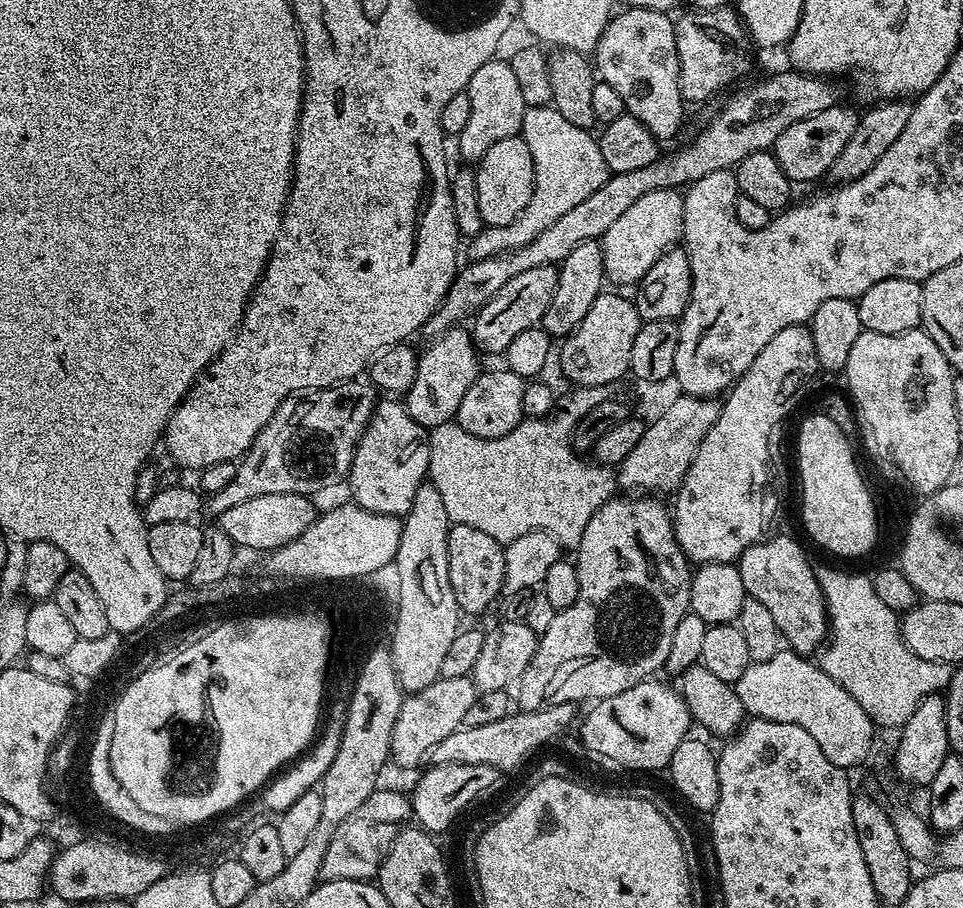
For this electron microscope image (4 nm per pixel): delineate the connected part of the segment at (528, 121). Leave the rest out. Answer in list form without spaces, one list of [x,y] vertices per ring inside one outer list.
[[[552,105],[527,107],[520,130],[523,141],[530,146],[530,158],[534,158],[534,194],[530,194],[526,210],[517,220],[510,222],[510,226],[486,226],[467,241],[469,261],[485,260],[518,246],[526,246],[526,242],[534,242],[542,230],[558,222],[562,214],[590,198],[598,186],[608,181],[610,173],[606,158],[602,158],[599,139],[589,129],[569,122]]]

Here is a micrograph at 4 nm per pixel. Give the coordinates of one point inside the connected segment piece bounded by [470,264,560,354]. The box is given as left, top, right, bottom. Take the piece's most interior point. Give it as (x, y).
(521, 305)

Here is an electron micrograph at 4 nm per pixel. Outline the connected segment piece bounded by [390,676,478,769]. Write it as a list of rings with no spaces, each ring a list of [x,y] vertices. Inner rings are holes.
[[[466,676],[435,680],[420,692],[405,695],[402,710],[398,712],[398,722],[394,724],[391,763],[400,768],[419,769],[434,746],[463,725],[466,710],[474,706],[477,695],[475,684]]]

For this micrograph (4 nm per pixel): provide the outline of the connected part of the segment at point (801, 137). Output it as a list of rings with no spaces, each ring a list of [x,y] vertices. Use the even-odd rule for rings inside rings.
[[[837,106],[822,110],[810,118],[802,118],[802,122],[794,122],[794,126],[786,126],[786,130],[778,134],[774,145],[776,161],[782,174],[786,174],[786,178],[797,185],[808,184],[819,176],[827,177],[834,166],[834,158],[838,158],[846,142],[850,142],[850,134],[854,134],[857,119],[858,112],[854,109]]]

